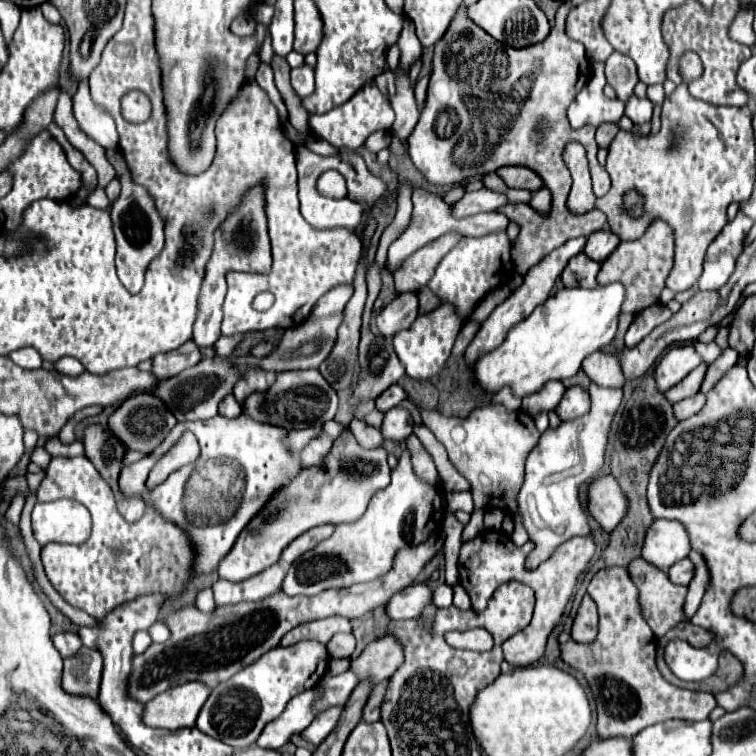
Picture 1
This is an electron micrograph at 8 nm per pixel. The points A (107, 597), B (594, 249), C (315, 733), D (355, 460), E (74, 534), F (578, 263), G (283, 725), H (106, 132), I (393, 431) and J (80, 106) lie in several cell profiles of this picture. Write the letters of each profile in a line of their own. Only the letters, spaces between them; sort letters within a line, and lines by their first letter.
A
B
C
D
E
F
G
H J
I

